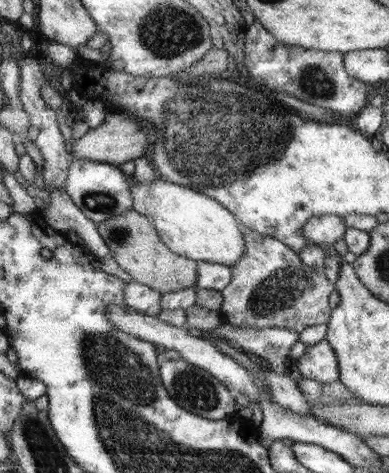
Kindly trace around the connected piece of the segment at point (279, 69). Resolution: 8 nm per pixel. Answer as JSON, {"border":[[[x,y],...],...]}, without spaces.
{"border":[[[255,20],[246,27],[244,38],[244,65],[247,72],[255,80],[275,88],[279,92],[293,94],[295,100],[303,100],[305,104],[313,104],[315,108],[329,108],[331,112],[341,114],[357,114],[367,104],[367,83],[355,80],[346,71],[345,53],[325,52],[321,50],[301,48],[295,45],[281,44],[273,33]]]}

